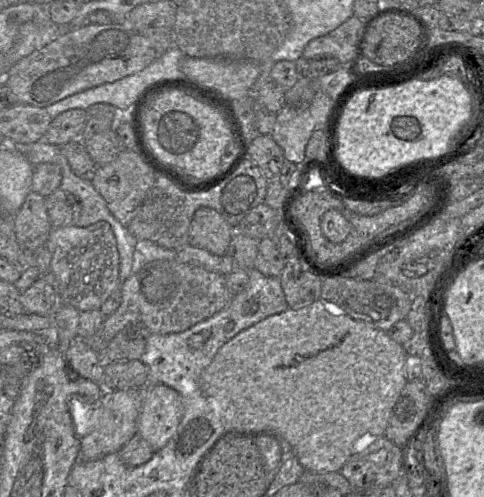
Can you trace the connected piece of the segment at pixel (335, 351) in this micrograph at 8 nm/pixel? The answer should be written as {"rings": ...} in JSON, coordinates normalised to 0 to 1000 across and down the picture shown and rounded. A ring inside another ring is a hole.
{"rings":[[[657,602],[620,622],[595,620],[498,666],[452,702],[436,732],[417,746],[413,777],[442,831],[461,853],[465,871],[492,869],[529,877],[543,869],[574,869],[603,897],[628,944],[643,950],[702,950],[729,913],[750,905],[744,893],[752,879],[764,883],[795,875],[810,821],[843,769],[839,759],[843,714],[833,694],[810,682],[800,666],[707,632],[705,622],[694,626],[692,618],[700,616],[684,612],[674,620],[671,610]]]}

